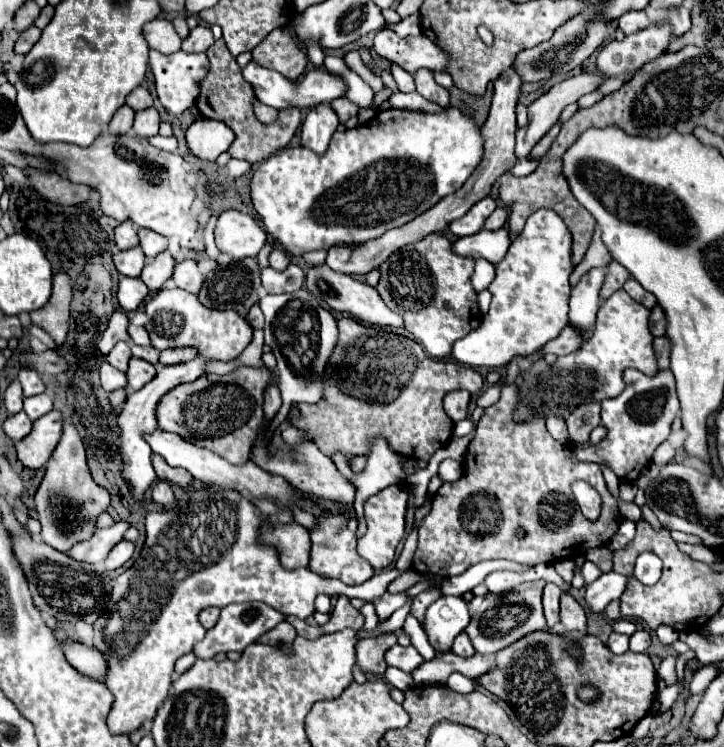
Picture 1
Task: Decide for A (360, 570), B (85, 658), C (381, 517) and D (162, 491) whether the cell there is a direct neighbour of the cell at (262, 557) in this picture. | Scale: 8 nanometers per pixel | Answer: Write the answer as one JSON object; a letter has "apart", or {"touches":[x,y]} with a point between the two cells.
{"A":{"touches":[337,578]},"B":{"touches":[106,660]},"C":{"touches":[383,568]},"D":{"touches":[170,506]}}

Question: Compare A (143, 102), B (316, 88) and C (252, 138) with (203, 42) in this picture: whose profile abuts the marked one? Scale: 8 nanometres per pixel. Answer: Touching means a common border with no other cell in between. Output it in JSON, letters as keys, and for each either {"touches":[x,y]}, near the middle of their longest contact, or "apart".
{"A":"apart","B":"apart","C":{"touches":[210,45]}}

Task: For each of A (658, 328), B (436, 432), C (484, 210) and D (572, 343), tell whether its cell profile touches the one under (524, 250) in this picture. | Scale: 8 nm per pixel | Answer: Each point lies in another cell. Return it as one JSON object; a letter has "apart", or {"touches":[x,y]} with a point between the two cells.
{"A":"apart","B":{"touches":[459,362]},"C":"apart","D":{"touches":[554,337]}}

